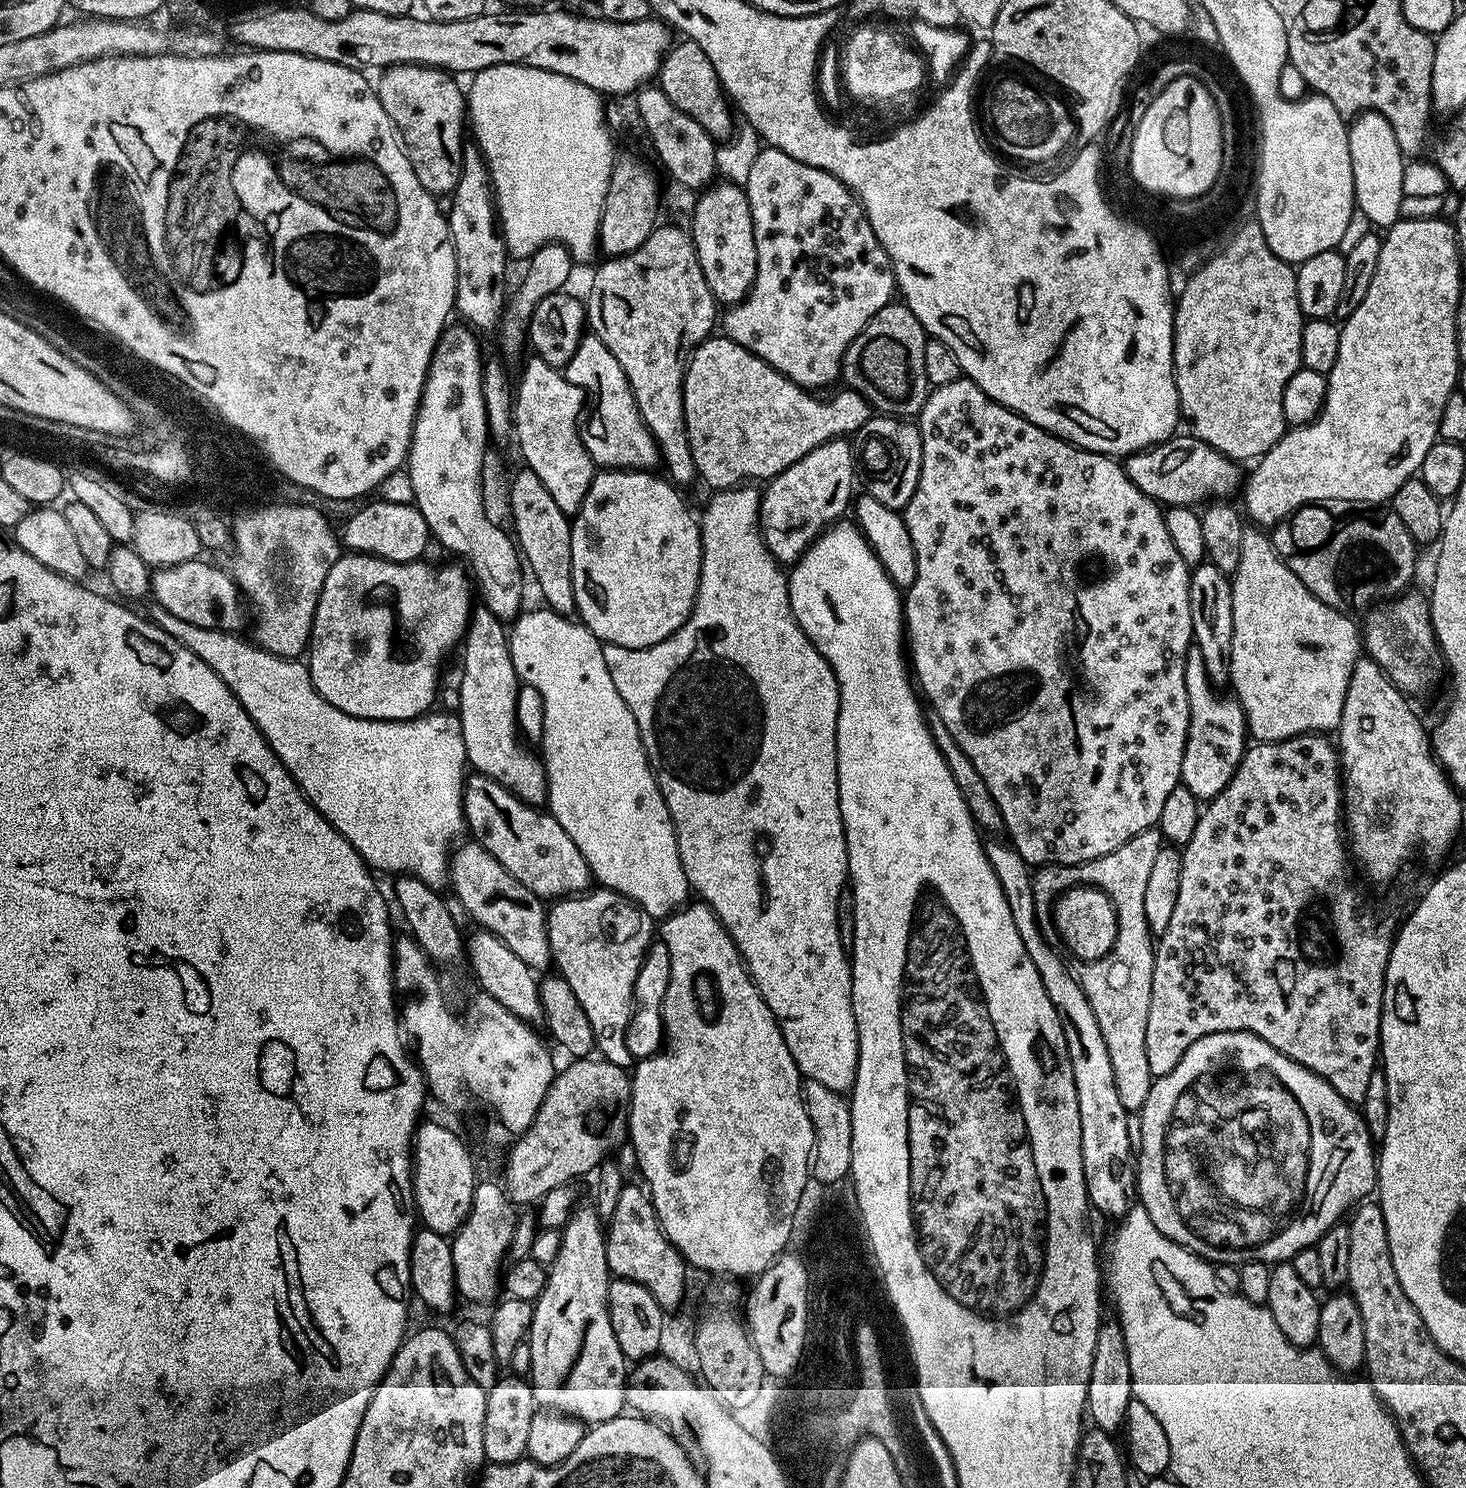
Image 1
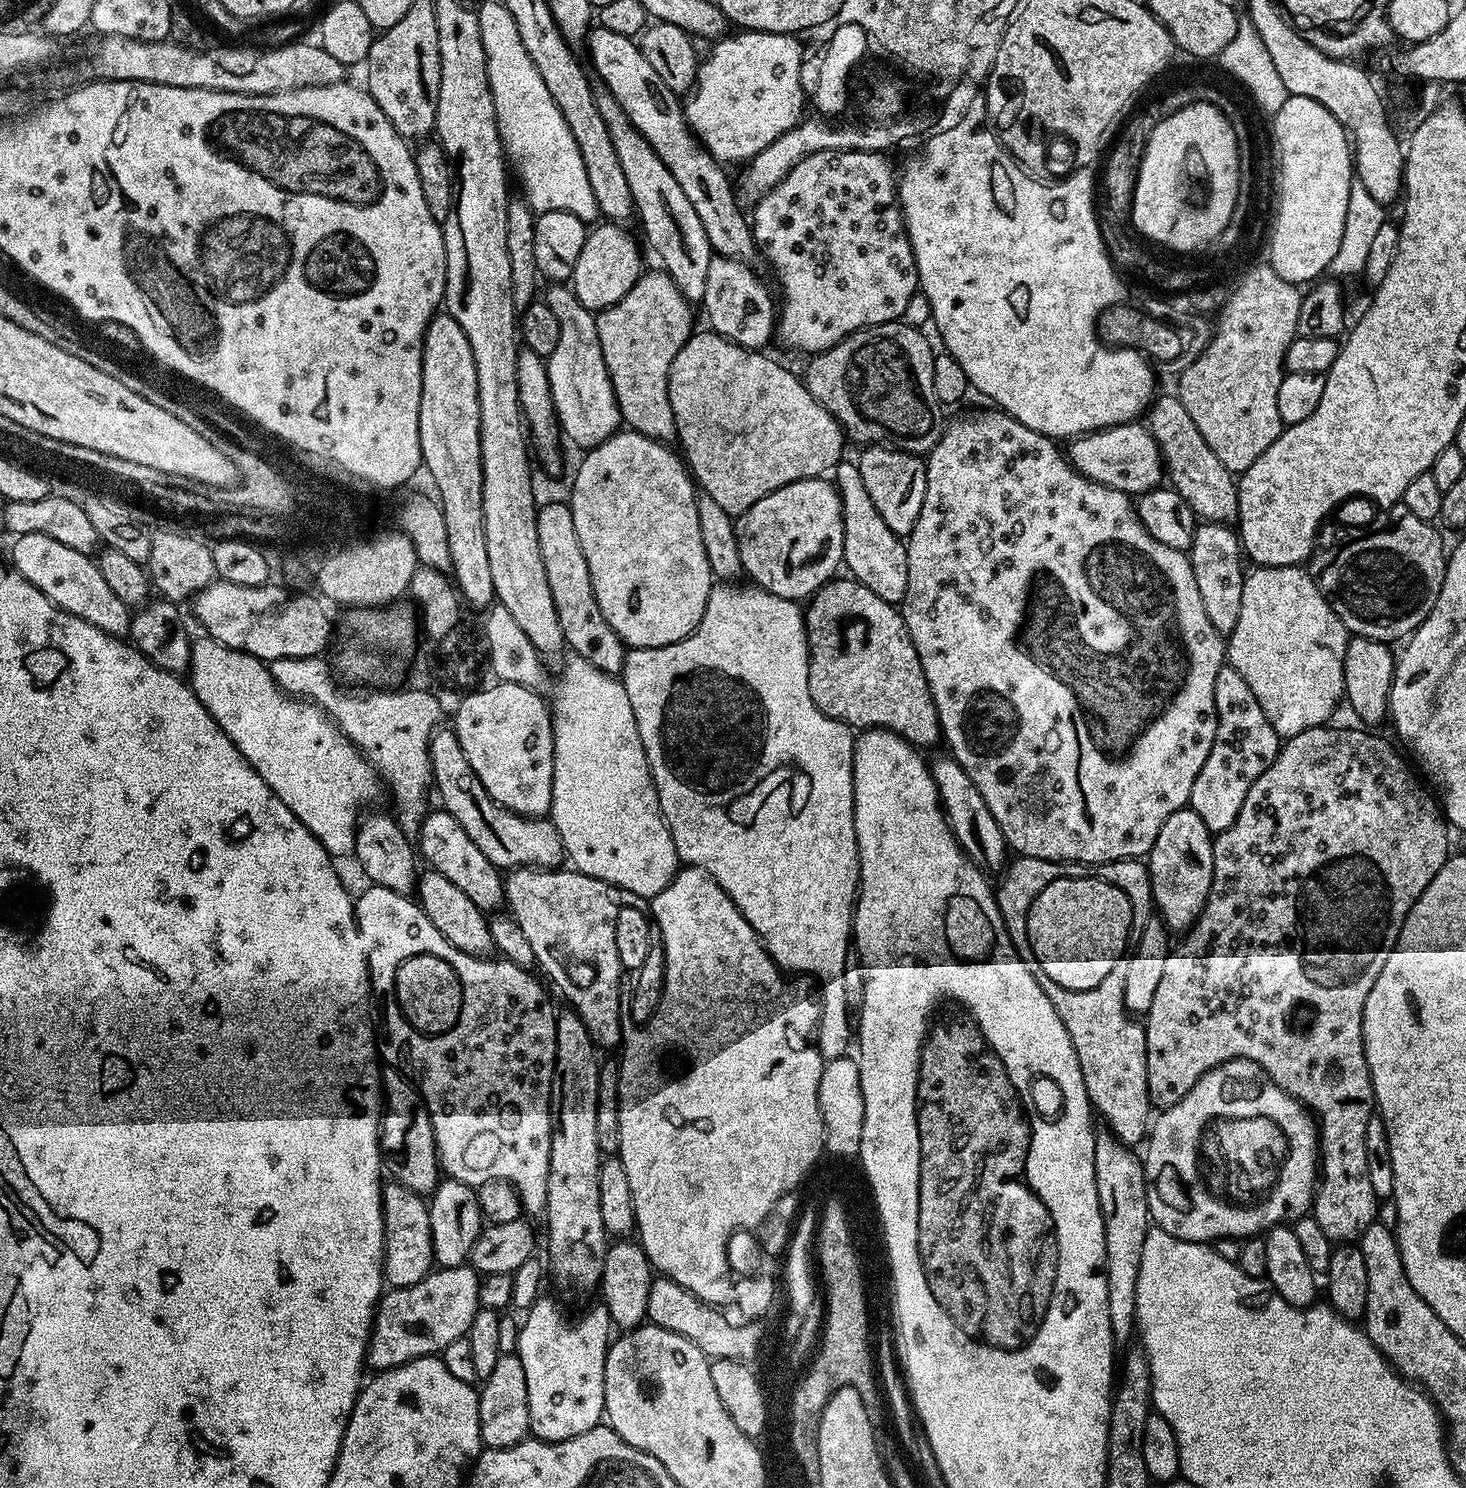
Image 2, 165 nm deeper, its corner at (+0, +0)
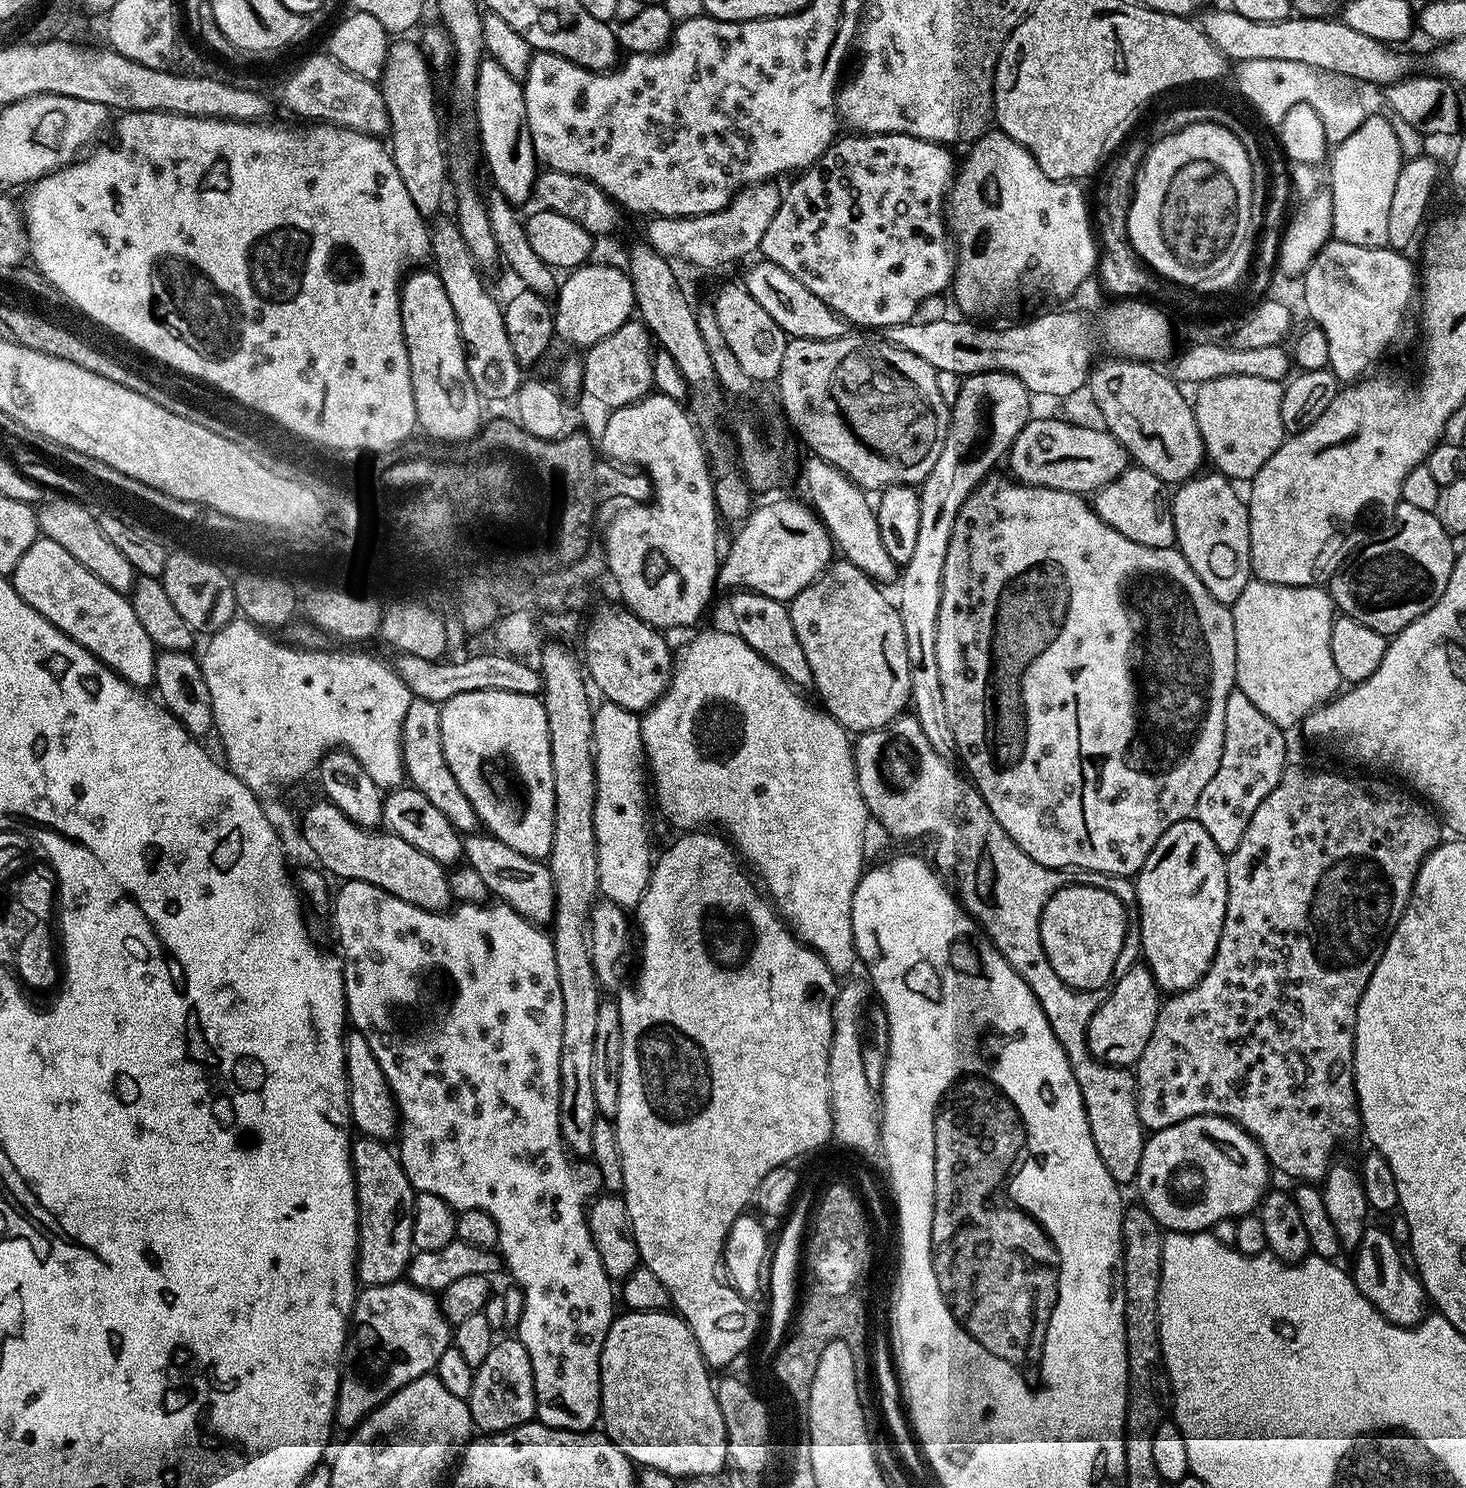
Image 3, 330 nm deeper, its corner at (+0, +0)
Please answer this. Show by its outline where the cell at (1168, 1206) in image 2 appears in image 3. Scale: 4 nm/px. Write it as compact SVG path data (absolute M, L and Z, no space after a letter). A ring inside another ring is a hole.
M1191 1116L1186 1118L1186 1122L1178 1122L1174 1126L1153 1132L1145 1139L1142 1162L1138 1166L1138 1174L1134 1184L1135 1187L1140 1187L1140 1196L1144 1199L1141 1200L1143 1207L1147 1208L1149 1214L1160 1223L1161 1229L1168 1232L1203 1232L1215 1229L1215 1224L1220 1224L1223 1220L1232 1222L1239 1217L1255 1213L1270 1188L1268 1172L1270 1173L1270 1165L1264 1156L1264 1151L1256 1143L1254 1137L1236 1125L1233 1120L1227 1120L1225 1116Z

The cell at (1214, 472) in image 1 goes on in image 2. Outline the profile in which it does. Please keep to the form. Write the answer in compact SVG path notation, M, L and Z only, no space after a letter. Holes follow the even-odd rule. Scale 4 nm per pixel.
M1143 423L1116 424L1113 428L1098 432L1085 432L1069 444L1072 445L1066 448L1066 455L1072 467L1102 486L1110 486L1114 490L1129 494L1139 494L1161 487L1165 479L1164 459L1160 448Z

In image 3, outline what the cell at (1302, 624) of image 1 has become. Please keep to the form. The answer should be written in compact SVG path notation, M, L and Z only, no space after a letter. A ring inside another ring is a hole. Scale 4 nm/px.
M1249 580L1230 606L1234 618L1235 687L1270 722L1291 730L1341 691L1334 654L1330 654L1332 622L1338 612L1324 586L1278 586Z

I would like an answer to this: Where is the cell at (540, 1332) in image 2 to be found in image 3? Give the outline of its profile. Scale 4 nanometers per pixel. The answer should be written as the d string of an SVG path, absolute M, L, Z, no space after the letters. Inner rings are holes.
M346 880L339 885L341 888L334 892L334 903L331 905L330 913L336 919L336 936L340 939L339 955L342 957L342 967L344 969L344 1002L348 1005L348 1020L351 1027L370 1042L370 1050L374 1050L374 1058L378 1060L378 1066L382 1068L382 1074L386 1076L386 1082L390 1086L392 1096L396 1100L396 1110L398 1113L398 1155L400 1164L404 1168L406 1178L411 1182L416 1192L426 1194L438 1194L457 1213L466 1210L486 1210L490 1218L494 1218L494 1226L498 1226L498 1255L503 1267L508 1268L508 1272L513 1276L515 1287L524 1293L524 1309L522 1310L521 1320L518 1325L518 1338L522 1346L526 1346L526 1354L530 1354L530 1366L534 1370L534 1390L536 1391L536 1414L535 1419L541 1424L551 1428L561 1428L567 1432L587 1433L592 1423L597 1423L600 1416L600 1355L604 1339L608 1333L608 1327L612 1325L614 1311L612 1312L612 1288L613 1281L609 1280L606 1270L602 1266L602 1258L598 1258L598 1250L594 1250L594 1242L590 1238L588 1229L588 1217L586 1209L590 1201L601 1191L602 1174L598 1166L589 1162L587 1159L573 1158L564 1145L562 1130L558 1122L560 1113L560 1059L562 1058L562 990L558 986L558 965L554 963L554 946L552 945L551 935L541 925L531 924L526 917L518 914L509 904L499 902L489 902L487 904L461 904L457 903L451 910L443 912L431 912L422 910L418 906L410 906L410 902L402 902L402 898L394 898L394 894L386 894L377 884L370 882L358 882L357 880Z

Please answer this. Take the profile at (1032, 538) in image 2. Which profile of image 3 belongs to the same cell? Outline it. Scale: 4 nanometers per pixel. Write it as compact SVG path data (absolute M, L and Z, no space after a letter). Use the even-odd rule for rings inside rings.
M989 474L981 484L962 502L962 510L958 510L958 518L954 518L954 530L950 534L950 546L946 550L946 566L942 566L942 602L938 602L938 642L934 642L938 657L938 675L942 681L942 699L946 702L946 715L950 718L950 727L954 729L954 742L959 759L964 759L964 764L968 767L967 775L971 783L976 785L976 789L982 794L986 806L998 818L1002 830L1010 834L1012 841L1023 850L1034 862L1038 862L1047 868L1057 870L1079 870L1081 872L1101 872L1111 876L1135 877L1140 867L1146 862L1150 850L1158 846L1158 838L1174 826L1174 822L1182 822L1189 819L1195 813L1196 803L1206 790L1206 782L1214 778L1218 770L1218 762L1222 758L1222 742L1224 741L1224 723L1226 722L1226 698L1234 690L1236 683L1236 655L1234 654L1234 618L1231 607L1206 590L1194 574L1190 562L1178 550L1167 548L1151 548L1142 546L1138 542L1130 542L1126 534L1118 534L1106 522L1102 522L1100 515L1096 513L1095 507L1088 504L1083 495L1079 492L1067 492L1066 490L1054 490L1043 486L1030 486L1021 484L1007 475L996 476Z

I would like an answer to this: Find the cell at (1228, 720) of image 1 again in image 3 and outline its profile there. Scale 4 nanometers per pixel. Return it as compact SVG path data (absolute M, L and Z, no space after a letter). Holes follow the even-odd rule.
M1233 690L1226 698L1226 722L1224 723L1224 741L1222 742L1222 758L1218 762L1218 770L1210 782L1206 782L1206 790L1196 803L1194 819L1200 823L1214 838L1214 846L1222 853L1235 850L1238 842L1242 842L1242 834L1246 834L1246 826L1250 826L1250 818L1254 818L1254 810L1280 779L1286 767L1284 759L1288 756L1288 744L1284 741L1285 729L1279 728L1246 694Z

